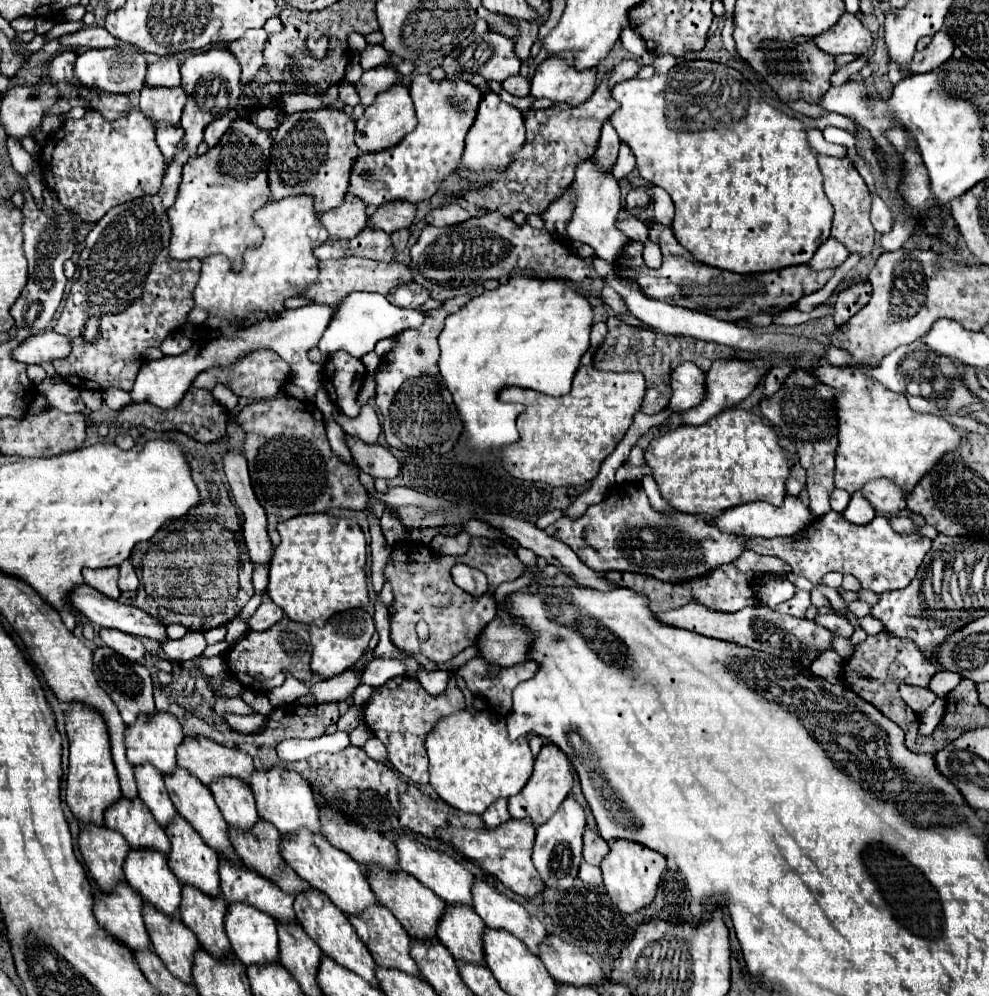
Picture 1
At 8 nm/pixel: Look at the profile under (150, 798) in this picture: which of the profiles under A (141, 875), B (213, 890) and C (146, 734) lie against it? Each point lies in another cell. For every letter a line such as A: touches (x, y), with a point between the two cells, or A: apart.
A: apart
B: touches (171, 821)
C: touches (152, 766)

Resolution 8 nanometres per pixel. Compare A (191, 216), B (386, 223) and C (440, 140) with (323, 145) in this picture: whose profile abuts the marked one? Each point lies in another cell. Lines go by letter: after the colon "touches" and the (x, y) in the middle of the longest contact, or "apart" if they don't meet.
A: touches (266, 173)
B: apart
C: touches (348, 184)

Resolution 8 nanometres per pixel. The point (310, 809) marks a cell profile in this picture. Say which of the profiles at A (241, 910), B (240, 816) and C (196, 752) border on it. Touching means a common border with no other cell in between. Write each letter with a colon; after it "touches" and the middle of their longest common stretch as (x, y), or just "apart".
A: apart
B: touches (254, 801)
C: touches (250, 777)

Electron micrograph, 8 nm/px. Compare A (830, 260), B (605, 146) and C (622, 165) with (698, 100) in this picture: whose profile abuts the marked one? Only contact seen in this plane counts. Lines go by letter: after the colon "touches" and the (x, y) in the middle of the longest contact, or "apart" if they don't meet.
A: touches (818, 247)
B: touches (615, 129)
C: touches (631, 151)

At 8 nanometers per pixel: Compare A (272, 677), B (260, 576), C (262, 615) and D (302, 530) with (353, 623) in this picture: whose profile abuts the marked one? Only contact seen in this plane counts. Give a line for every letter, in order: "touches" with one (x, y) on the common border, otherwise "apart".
A: touches (311, 652)
B: apart
C: apart
D: touches (336, 613)

